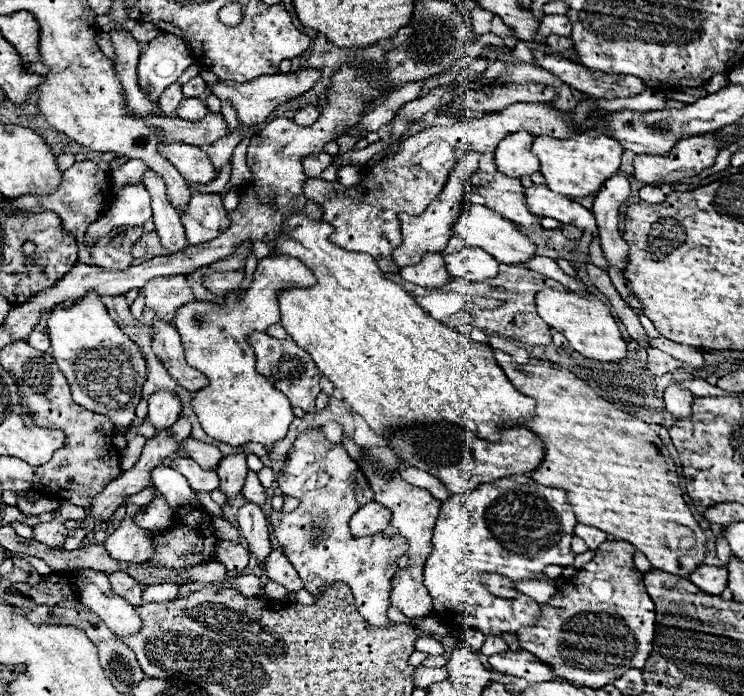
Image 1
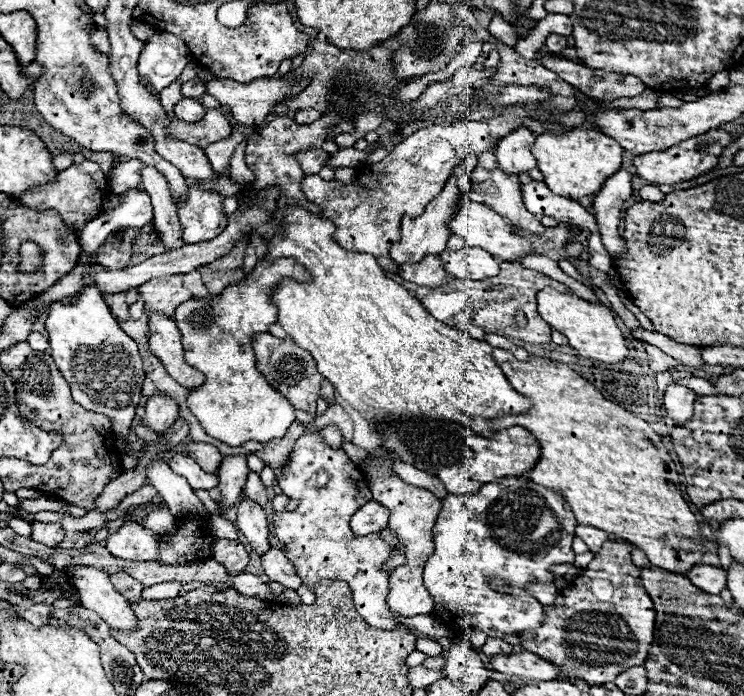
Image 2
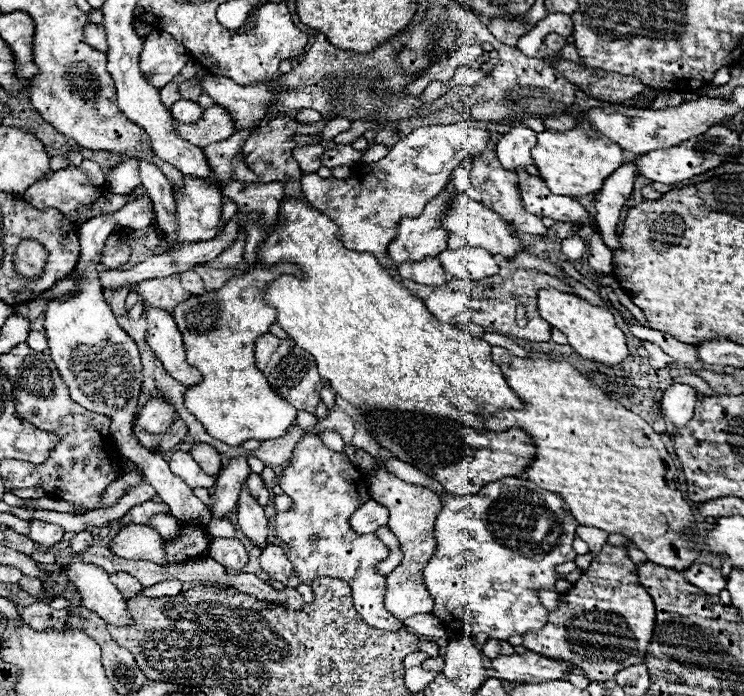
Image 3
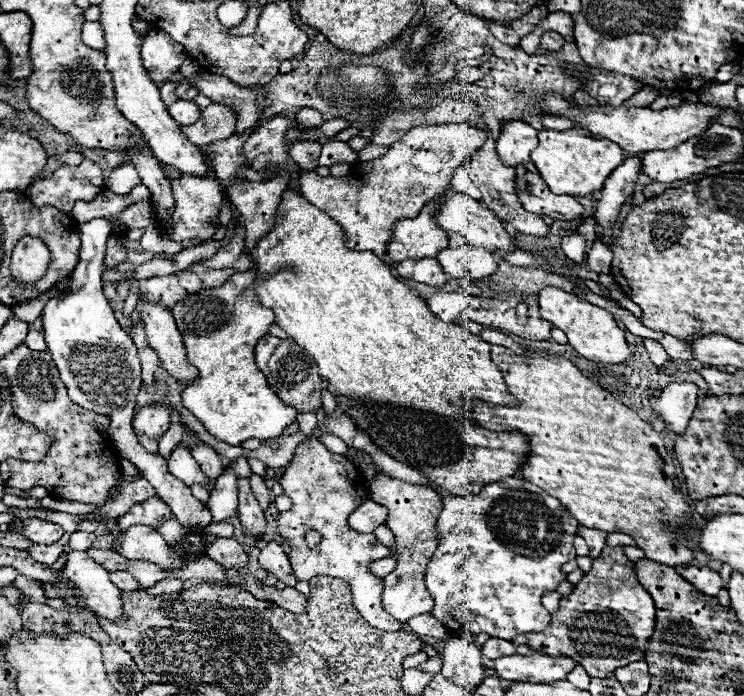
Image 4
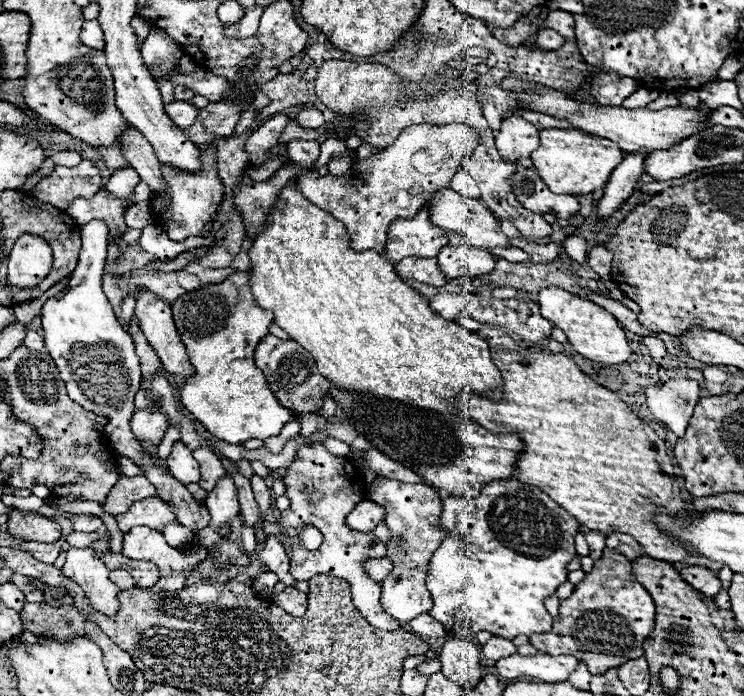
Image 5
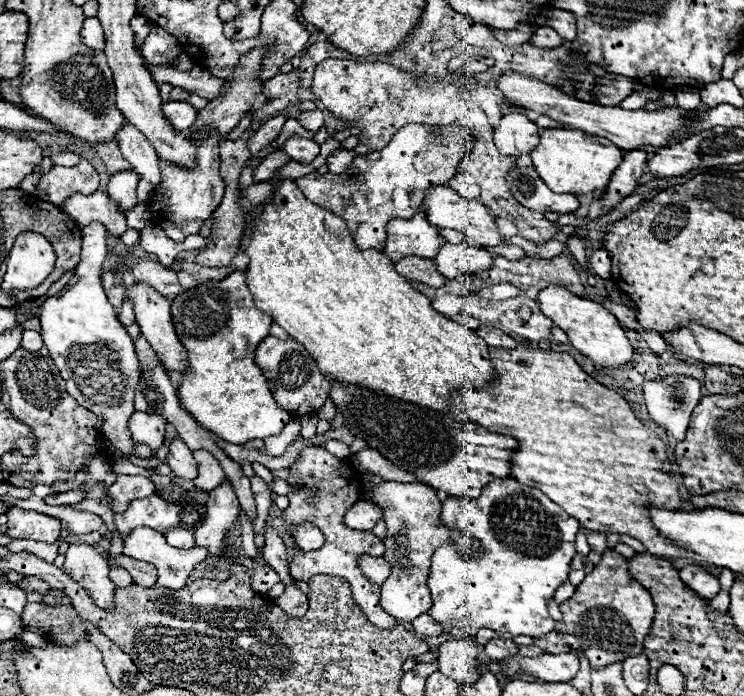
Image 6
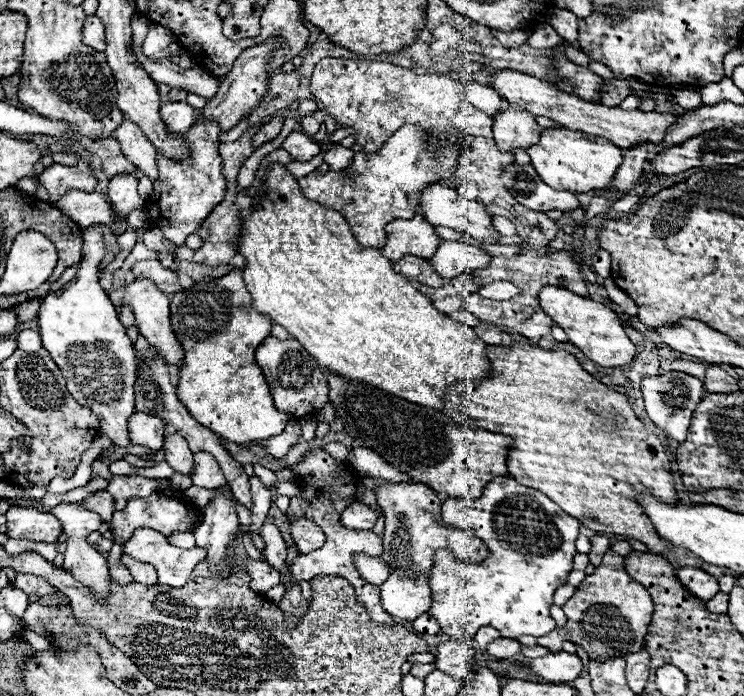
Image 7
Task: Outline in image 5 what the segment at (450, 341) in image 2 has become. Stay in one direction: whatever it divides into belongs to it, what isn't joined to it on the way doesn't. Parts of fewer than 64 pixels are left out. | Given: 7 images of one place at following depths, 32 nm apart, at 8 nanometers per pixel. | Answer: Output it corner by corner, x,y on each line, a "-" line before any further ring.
286,184
276,202
274,208
268,212
266,216
266,226
256,234
256,238
252,240
252,246
248,248
248,256
252,260
250,266
250,290
256,298
256,304
264,310
270,310
274,314
274,322
288,332
288,336
292,340
296,340
298,344
302,344
316,360
322,376
326,376
332,386
338,386
342,390
360,390
360,392
370,392
378,398
392,398
392,400
400,400
412,406
420,406
420,408
428,408
428,410
436,410
440,414
454,414
454,396
458,392
462,392
462,388
466,390
474,390
474,392
482,392
486,396
494,396
494,400
498,400
500,392
498,392
498,368
494,368
492,360
490,360
490,346
486,344
486,340
482,340
480,336
468,332
462,324
458,322
448,322
442,316
438,316
432,308
426,296
418,294
416,290
412,290
396,272
394,272
394,264
388,262
384,256
380,256
374,250
364,250
358,252
354,248
350,248
350,236
346,226
336,220
332,214
328,214
326,210
314,206
312,202
308,202
302,192
296,188
296,184

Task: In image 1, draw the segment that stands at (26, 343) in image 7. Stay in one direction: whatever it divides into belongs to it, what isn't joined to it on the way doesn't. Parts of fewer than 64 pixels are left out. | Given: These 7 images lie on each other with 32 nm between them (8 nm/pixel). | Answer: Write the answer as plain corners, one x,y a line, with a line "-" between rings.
32,332
30,338
28,338
28,344
34,348
34,350
40,350
40,352
48,352
50,350
50,340
44,332

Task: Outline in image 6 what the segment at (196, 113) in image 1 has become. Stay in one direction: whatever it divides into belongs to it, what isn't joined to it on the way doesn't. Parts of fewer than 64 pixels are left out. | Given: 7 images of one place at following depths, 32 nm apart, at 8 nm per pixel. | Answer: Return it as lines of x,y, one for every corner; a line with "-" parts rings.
166,102
162,104
162,114
164,118
172,124
176,132
186,132
194,120
196,120
196,108
190,106
188,102

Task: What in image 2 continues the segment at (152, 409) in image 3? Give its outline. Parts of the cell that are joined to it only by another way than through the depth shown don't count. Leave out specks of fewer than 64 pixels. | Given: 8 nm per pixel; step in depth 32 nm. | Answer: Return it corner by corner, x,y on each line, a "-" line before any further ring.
156,394
156,396
148,398
140,426
148,426
156,434
162,434
164,430
168,430
174,424
176,418
178,418
176,402
166,394

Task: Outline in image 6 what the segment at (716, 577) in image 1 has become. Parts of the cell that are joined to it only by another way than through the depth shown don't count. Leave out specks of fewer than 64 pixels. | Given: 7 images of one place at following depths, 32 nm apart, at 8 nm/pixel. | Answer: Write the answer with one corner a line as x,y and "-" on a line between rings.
686,566
680,570
680,578
682,582
692,590
696,592
700,598
714,598
718,592
720,592
720,584
718,584
718,578
712,576
710,572
706,572
704,568
700,566

